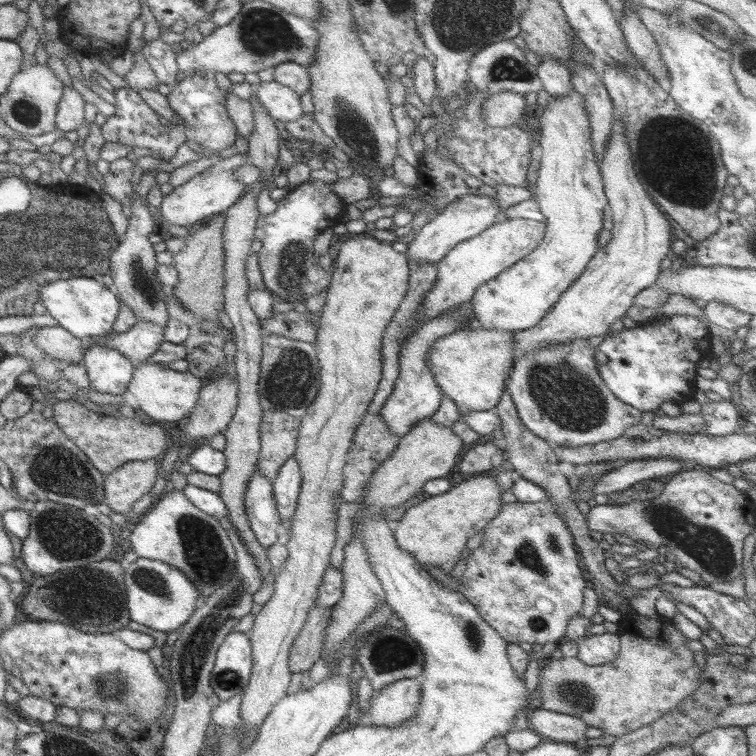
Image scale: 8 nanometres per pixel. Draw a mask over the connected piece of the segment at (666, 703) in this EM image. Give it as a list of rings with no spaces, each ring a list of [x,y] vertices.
[[[634,609],[632,612],[622,614],[620,624],[624,624],[626,634],[622,634],[620,653],[610,664],[590,666],[584,664],[576,657],[562,657],[561,659],[551,659],[538,674],[538,689],[536,690],[536,705],[544,710],[559,713],[566,713],[570,716],[582,719],[588,726],[601,728],[603,736],[609,740],[614,740],[627,732],[636,730],[641,726],[653,723],[666,713],[673,711],[674,708],[692,695],[700,687],[700,666],[694,660],[691,650],[686,650],[684,636],[674,628],[674,652],[669,644],[662,640],[658,644],[659,635],[662,631],[661,617],[642,616]]]

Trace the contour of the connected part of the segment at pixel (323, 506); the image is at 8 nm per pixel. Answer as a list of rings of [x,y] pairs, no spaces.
[[[364,235],[347,240],[340,246],[334,259],[332,278],[328,286],[324,307],[318,317],[316,329],[316,354],[320,360],[318,395],[308,406],[306,415],[299,418],[296,450],[293,454],[302,472],[301,490],[297,508],[291,519],[287,544],[287,560],[274,577],[274,591],[264,608],[254,617],[253,628],[246,634],[253,653],[252,672],[243,688],[240,703],[240,720],[246,728],[256,728],[270,714],[278,700],[287,695],[293,673],[289,668],[292,644],[304,627],[310,609],[315,604],[318,587],[330,567],[330,557],[337,534],[337,497],[343,488],[346,456],[353,443],[356,427],[367,413],[381,378],[380,352],[385,328],[390,324],[396,309],[408,291],[410,267],[406,254],[397,252],[390,242]]]

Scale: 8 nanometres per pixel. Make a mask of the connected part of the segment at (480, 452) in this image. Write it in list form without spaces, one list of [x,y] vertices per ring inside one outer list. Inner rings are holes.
[[[485,442],[468,450],[455,469],[468,476],[483,475],[493,469],[501,468],[505,463],[505,451],[500,449],[501,443]]]

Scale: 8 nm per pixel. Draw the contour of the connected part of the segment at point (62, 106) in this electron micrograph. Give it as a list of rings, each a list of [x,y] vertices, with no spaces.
[[[65,86],[55,116],[56,128],[62,132],[77,130],[85,121],[84,104],[86,102],[75,89]]]

